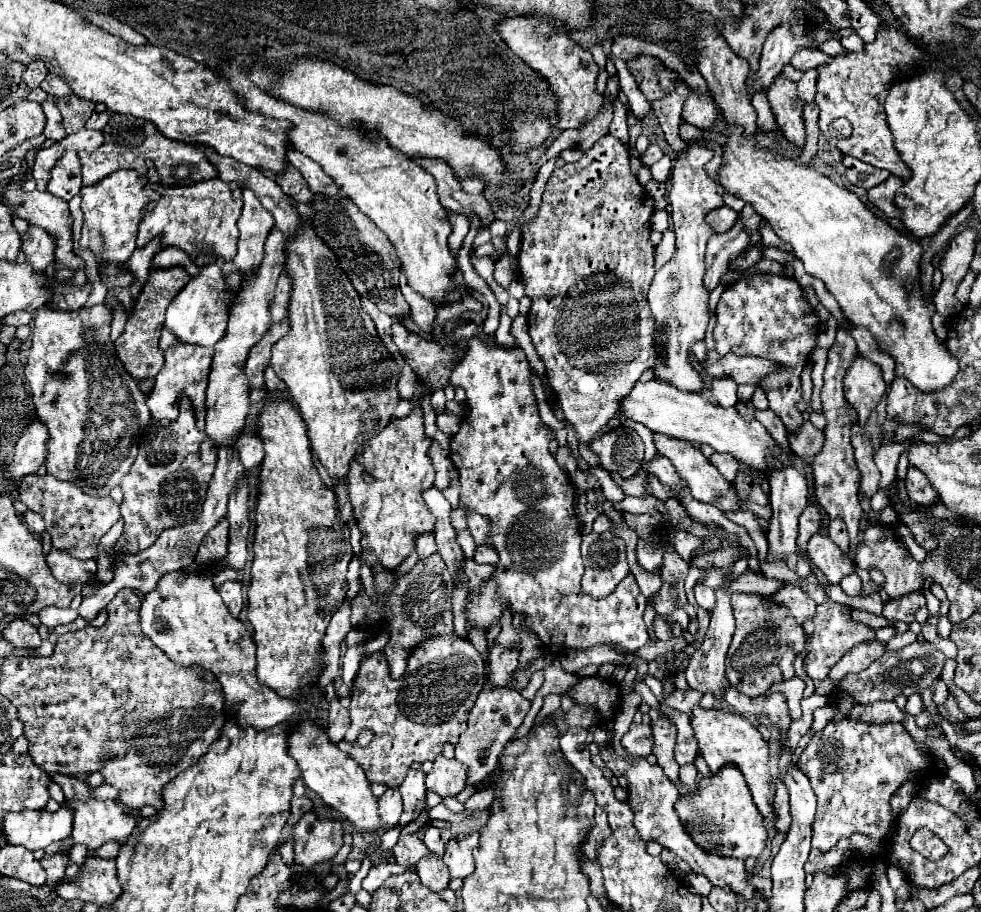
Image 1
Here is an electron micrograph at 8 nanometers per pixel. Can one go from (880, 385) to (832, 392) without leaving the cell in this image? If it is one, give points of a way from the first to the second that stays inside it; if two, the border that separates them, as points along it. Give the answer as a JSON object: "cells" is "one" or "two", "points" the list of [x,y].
{"cells":"two","points":[[858,421],[857,412],[853,411],[844,394],[844,378],[852,367],[856,356],[859,355]]}

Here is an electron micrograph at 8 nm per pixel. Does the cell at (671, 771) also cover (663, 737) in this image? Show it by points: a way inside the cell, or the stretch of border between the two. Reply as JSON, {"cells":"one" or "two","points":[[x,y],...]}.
{"cells":"one","points":[[664,754]]}

